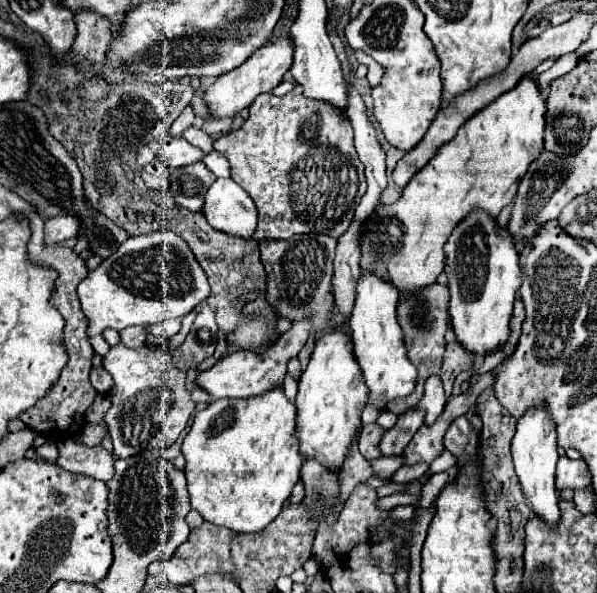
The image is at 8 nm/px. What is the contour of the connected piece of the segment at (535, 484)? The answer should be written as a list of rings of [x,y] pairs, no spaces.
[[[541,406],[527,410],[527,414],[517,422],[517,434],[513,438],[511,452],[513,452],[515,472],[519,476],[521,488],[531,502],[531,512],[537,518],[541,518],[547,526],[555,526],[561,518],[559,500],[555,494],[555,464],[559,460],[559,454],[557,454],[555,424],[551,422],[547,410],[543,410]]]

